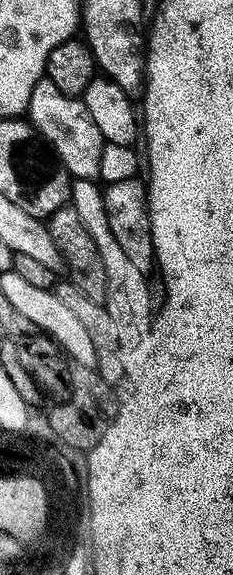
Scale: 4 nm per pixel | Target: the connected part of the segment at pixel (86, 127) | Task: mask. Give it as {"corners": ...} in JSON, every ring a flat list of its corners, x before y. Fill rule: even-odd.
{"corners":[[48,76,40,78,31,92,27,118,35,124,37,133,48,143,57,161,74,179,98,177,103,139,80,97,69,98,59,92,55,84,51,84]]}

